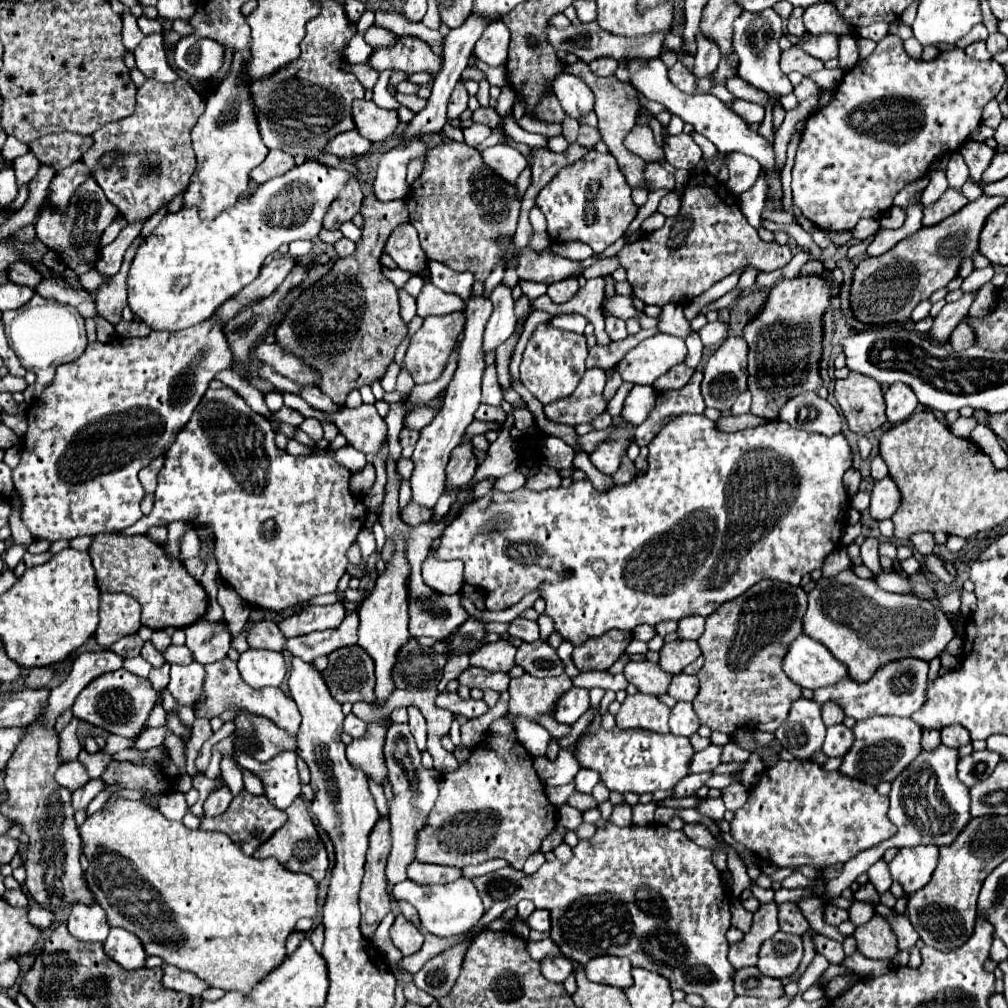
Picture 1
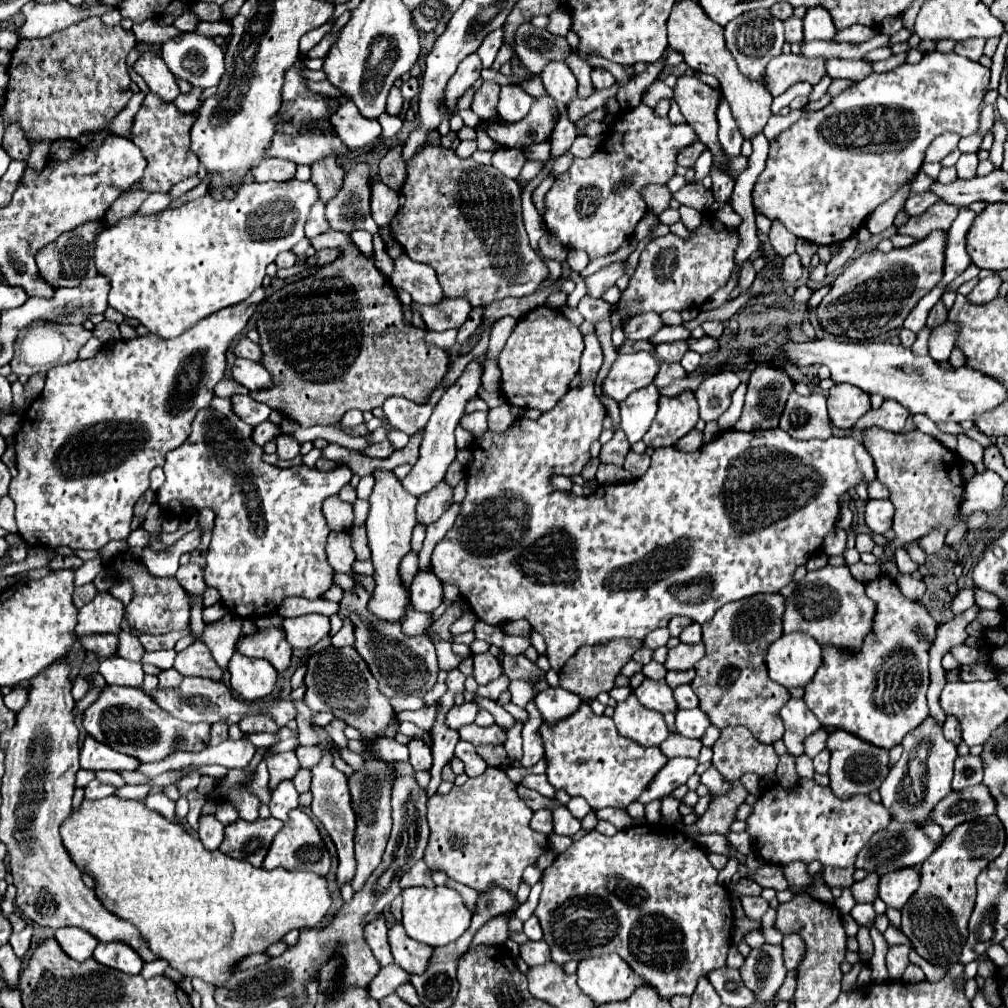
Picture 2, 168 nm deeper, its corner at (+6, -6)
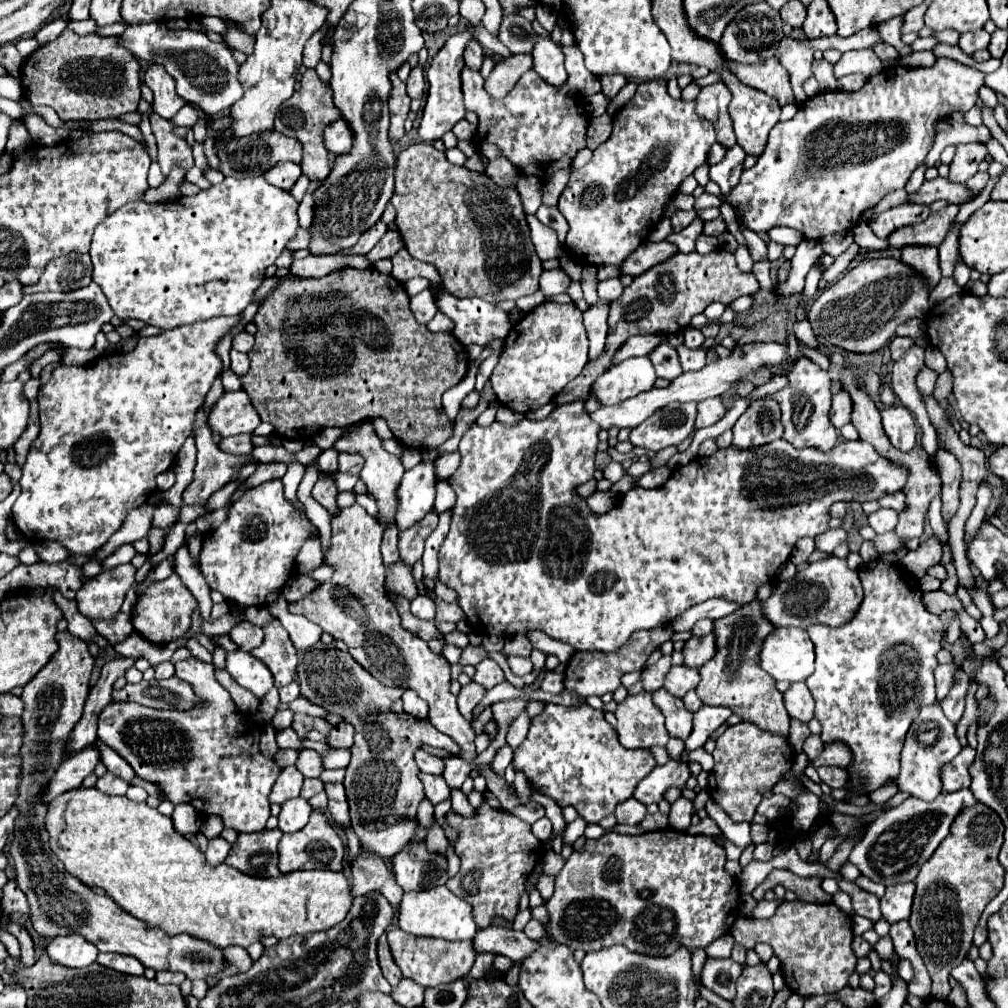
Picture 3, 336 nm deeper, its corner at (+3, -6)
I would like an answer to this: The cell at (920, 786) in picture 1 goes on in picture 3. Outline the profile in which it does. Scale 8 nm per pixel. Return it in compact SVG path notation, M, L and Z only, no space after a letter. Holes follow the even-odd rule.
M938 705L922 707L918 719L914 719L906 735L900 761L900 775L896 781L898 791L918 797L922 801L934 801L942 793L942 767L950 763L962 749L954 731L956 727L946 719L946 715L942 715L942 709Z

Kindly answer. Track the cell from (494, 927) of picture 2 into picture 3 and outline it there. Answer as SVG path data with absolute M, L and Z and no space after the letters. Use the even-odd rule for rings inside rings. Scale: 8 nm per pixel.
M402 929L388 931L388 945L402 975L416 981L422 987L436 987L438 983L448 983L450 979L468 975L478 955L472 941L444 941L444 939L430 939L430 937L414 937L404 933Z

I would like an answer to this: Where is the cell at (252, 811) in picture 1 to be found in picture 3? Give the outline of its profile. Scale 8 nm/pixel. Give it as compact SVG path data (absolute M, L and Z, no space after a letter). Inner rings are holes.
M262 829L258 833L240 833L226 857L226 863L258 877L278 877L278 841L282 831Z

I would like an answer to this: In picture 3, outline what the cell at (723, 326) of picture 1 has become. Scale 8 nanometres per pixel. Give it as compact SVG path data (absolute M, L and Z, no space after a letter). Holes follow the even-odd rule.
M686 329L684 339L686 339L686 347L692 347L692 349L696 349L698 345L704 343L704 335L698 329Z

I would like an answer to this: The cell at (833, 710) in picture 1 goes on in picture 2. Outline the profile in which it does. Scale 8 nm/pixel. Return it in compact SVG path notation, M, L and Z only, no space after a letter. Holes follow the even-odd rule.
M825 729L815 731L815 735L809 735L807 743L803 743L805 745L805 755L813 759L817 753L821 753L825 749L825 743L827 743L827 731Z

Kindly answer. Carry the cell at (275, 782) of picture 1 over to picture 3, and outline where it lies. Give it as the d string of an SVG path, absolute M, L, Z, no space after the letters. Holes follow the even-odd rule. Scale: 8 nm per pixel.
M304 797L288 799L286 803L282 803L282 811L278 815L278 827L284 833L300 831L308 823L310 811L312 811L312 807L308 805L308 801Z

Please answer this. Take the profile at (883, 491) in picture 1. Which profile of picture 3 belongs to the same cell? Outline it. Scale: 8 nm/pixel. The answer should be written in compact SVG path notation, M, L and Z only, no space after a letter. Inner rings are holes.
M878 509L872 515L868 515L868 525L876 533L888 533L894 531L898 523L898 513L894 509Z

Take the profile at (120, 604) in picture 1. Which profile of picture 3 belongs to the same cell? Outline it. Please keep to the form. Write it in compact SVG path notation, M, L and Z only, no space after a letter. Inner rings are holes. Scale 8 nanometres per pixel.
M132 563L118 565L110 571L102 571L94 579L82 585L76 595L78 611L96 621L96 619L112 619L120 613L126 591L134 583L136 567Z

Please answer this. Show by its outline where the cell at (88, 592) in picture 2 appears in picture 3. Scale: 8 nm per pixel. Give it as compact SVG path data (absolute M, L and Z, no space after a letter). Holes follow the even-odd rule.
M62 631L56 635L56 641L60 649L22 691L22 773L16 799L18 817L10 841L10 855L14 857L16 883L28 897L32 925L42 937L78 933L94 943L98 951L132 955L142 965L156 971L182 971L188 975L188 979L206 979L216 975L224 965L222 951L214 951L210 943L198 943L188 935L172 937L158 927L146 929L140 919L128 915L108 895L98 895L86 883L74 879L74 875L64 869L50 849L48 831L44 825L48 803L44 803L42 797L56 769L70 757L68 741L78 719L82 717L82 707L90 691L88 679L94 665L94 657L88 653L88 645L82 643L82 639L74 639L74 635L68 631Z

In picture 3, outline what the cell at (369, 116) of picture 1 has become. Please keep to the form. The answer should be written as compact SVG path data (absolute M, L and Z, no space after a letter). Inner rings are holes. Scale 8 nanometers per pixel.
M338 119L326 127L324 139L326 139L326 147L330 153L342 155L342 153L348 153L352 149L354 133L344 119Z

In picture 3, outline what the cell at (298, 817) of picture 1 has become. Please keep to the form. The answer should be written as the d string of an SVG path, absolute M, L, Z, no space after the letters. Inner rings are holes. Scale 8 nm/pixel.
M312 811L310 821L304 829L296 833L284 833L278 845L278 869L282 873L298 871L298 869L326 869L326 871L342 871L342 859L344 859L344 843L338 837L338 833L332 829L332 825L326 821L324 813Z

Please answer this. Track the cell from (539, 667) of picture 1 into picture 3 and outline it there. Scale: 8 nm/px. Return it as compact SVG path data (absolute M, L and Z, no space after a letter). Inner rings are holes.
M508 657L508 665L510 665L512 673L518 675L518 677L522 677L522 675L532 671L532 663L530 663L528 657Z

